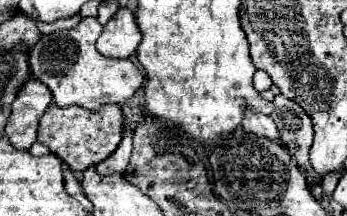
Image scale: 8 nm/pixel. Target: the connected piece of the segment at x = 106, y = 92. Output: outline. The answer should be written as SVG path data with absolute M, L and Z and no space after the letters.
M83 18L71 30L41 36L31 48L31 74L51 90L57 106L99 110L103 104L121 104L129 100L143 84L143 74L133 64L133 60L111 60L97 52L95 40L101 32L103 26L97 22L97 18Z

